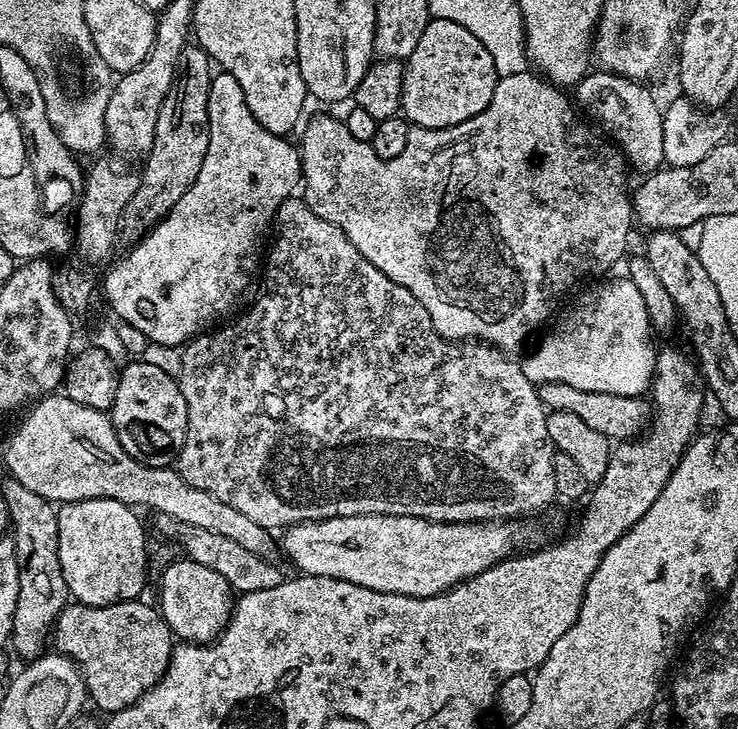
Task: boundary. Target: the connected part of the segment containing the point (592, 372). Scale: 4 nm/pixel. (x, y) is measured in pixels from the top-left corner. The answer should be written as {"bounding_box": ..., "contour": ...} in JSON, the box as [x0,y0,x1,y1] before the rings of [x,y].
{"bounding_box":[522,278,657,397],"contour":[[[629,278],[608,280],[580,296],[580,301],[568,312],[568,317],[529,354],[523,357],[522,367],[526,378],[534,385],[562,382],[575,386],[577,390],[622,394],[643,397],[652,387],[652,376],[656,373],[657,345],[652,345],[654,327],[647,314],[646,302],[638,287]]]}

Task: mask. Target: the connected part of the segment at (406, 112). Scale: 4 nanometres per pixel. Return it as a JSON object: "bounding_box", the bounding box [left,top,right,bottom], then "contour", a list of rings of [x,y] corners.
{"bounding_box":[400,19,497,127],"contour":[[[429,19],[426,30],[422,30],[422,39],[414,46],[414,54],[404,64],[400,112],[409,124],[418,127],[458,126],[490,106],[497,79],[494,58],[490,58],[486,46],[466,26]]]}

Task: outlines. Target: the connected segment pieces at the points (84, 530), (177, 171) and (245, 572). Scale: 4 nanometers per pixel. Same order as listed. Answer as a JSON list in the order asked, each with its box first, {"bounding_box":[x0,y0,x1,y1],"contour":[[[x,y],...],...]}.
[{"bounding_box":[58,498,149,606],"contour":[[[106,498],[59,505],[58,556],[62,562],[62,574],[66,578],[69,597],[73,601],[90,606],[106,606],[120,600],[135,600],[141,595],[146,581],[149,549],[146,546],[144,548],[144,528],[135,514],[129,505]]]},{"bounding_box":[117,42,214,249],"contour":[[[190,42],[183,48],[178,58],[176,78],[158,112],[154,146],[143,161],[138,190],[120,219],[117,243],[121,249],[139,244],[158,221],[168,216],[198,178],[209,146],[209,90],[214,75],[210,66],[211,57],[198,44]]]},{"bounding_box":[155,512,286,594],"contour":[[[162,512],[155,513],[156,528],[161,532],[161,537],[175,542],[182,549],[183,555],[194,562],[202,562],[202,566],[210,566],[217,574],[222,574],[226,582],[232,587],[233,593],[243,594],[254,590],[271,590],[286,579],[283,572],[273,561],[266,556],[254,554],[254,550],[246,550],[246,546],[238,546],[231,538],[222,538],[222,534],[210,534],[210,530],[202,530],[198,526],[186,526]]]}]

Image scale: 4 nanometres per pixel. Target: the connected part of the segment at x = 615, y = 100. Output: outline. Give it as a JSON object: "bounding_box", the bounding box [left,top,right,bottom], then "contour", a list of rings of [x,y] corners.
{"bounding_box":[574,70,664,174],"contour":[[[599,70],[589,71],[574,88],[577,105],[586,114],[588,112],[594,116],[610,132],[609,137],[617,144],[625,160],[642,174],[659,171],[664,164],[663,111],[647,88],[641,81]]]}

